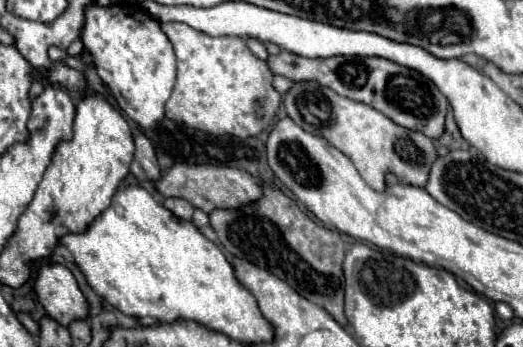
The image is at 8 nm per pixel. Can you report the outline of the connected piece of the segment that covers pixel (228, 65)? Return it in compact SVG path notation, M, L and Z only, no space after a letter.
M185 23L161 25L177 55L177 83L165 105L165 116L213 135L249 137L273 125L281 95L273 89L273 73L257 59L241 37L211 37Z

